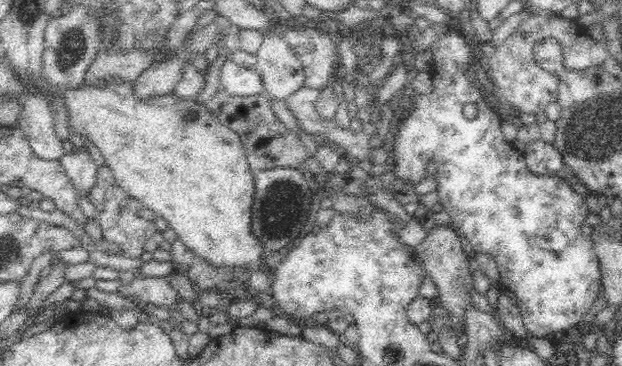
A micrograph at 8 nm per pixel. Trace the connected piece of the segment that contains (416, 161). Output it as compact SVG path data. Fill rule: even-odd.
M449 29L433 47L431 75L435 91L429 95L415 95L415 111L403 117L401 129L397 133L393 157L397 161L397 175L413 185L421 183L429 173L425 165L433 159L437 161L437 179L439 179L439 203L453 219L455 233L465 241L469 253L491 255L499 267L501 285L507 287L519 301L519 311L525 323L525 329L533 337L547 337L551 341L565 339L569 329L577 329L583 317L593 309L595 299L601 289L601 265L595 251L593 237L585 237L581 227L589 215L587 199L577 195L571 189L571 183L559 179L557 175L537 177L533 175L523 161L523 153L515 149L501 133L501 117L497 107L483 101L481 91L471 87L465 79L465 67L473 63L473 45L465 41L459 29ZM473 103L477 115L469 119L465 115L465 105Z

